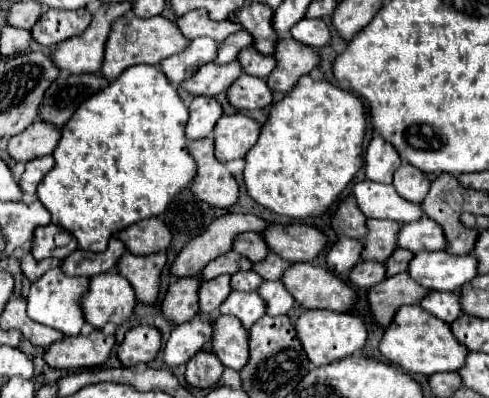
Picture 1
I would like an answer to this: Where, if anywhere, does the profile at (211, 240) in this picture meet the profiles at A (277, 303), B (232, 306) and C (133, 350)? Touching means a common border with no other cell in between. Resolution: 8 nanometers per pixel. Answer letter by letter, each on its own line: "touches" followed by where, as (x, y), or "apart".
A: apart
B: apart
C: apart

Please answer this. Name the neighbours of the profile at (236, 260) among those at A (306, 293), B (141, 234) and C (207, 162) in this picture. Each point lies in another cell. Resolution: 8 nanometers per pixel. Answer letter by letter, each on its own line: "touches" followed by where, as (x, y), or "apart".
A: apart
B: apart
C: apart

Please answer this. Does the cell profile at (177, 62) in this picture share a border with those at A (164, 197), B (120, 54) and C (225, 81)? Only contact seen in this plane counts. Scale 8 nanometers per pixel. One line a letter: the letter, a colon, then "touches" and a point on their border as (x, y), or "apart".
A: touches (165, 76)
B: touches (175, 54)
C: touches (194, 72)

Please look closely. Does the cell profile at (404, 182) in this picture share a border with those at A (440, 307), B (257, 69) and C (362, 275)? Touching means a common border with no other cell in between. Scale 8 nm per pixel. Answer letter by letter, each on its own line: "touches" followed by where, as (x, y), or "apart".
A: apart
B: apart
C: apart

